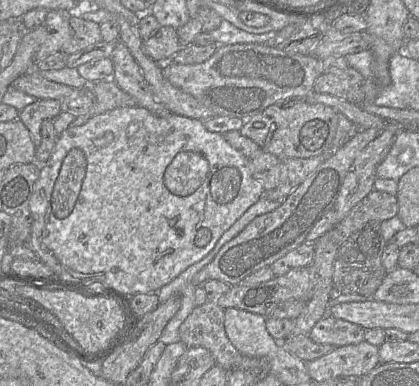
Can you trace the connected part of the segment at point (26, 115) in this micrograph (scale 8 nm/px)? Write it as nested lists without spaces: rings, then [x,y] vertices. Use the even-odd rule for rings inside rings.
[[[37,99],[19,112],[19,119],[32,136],[35,147],[41,144],[41,125],[44,120],[53,120],[61,112],[61,100]]]

